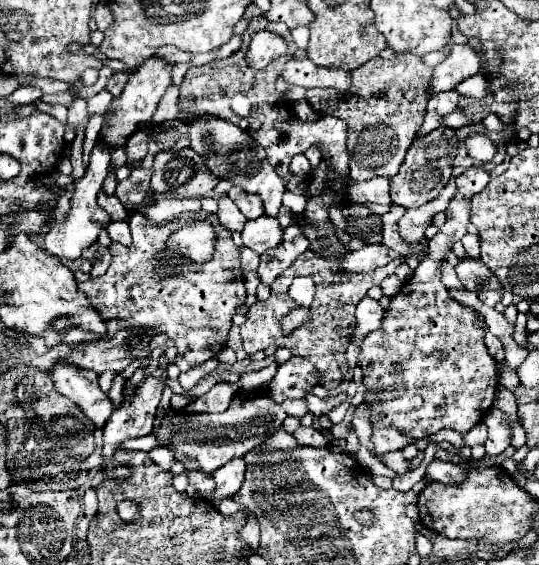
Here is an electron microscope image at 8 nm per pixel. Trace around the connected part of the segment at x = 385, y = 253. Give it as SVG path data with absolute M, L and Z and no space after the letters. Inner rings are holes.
M364 245L360 251L346 253L344 271L348 273L370 273L378 267L388 265L394 259L404 259L386 245Z

